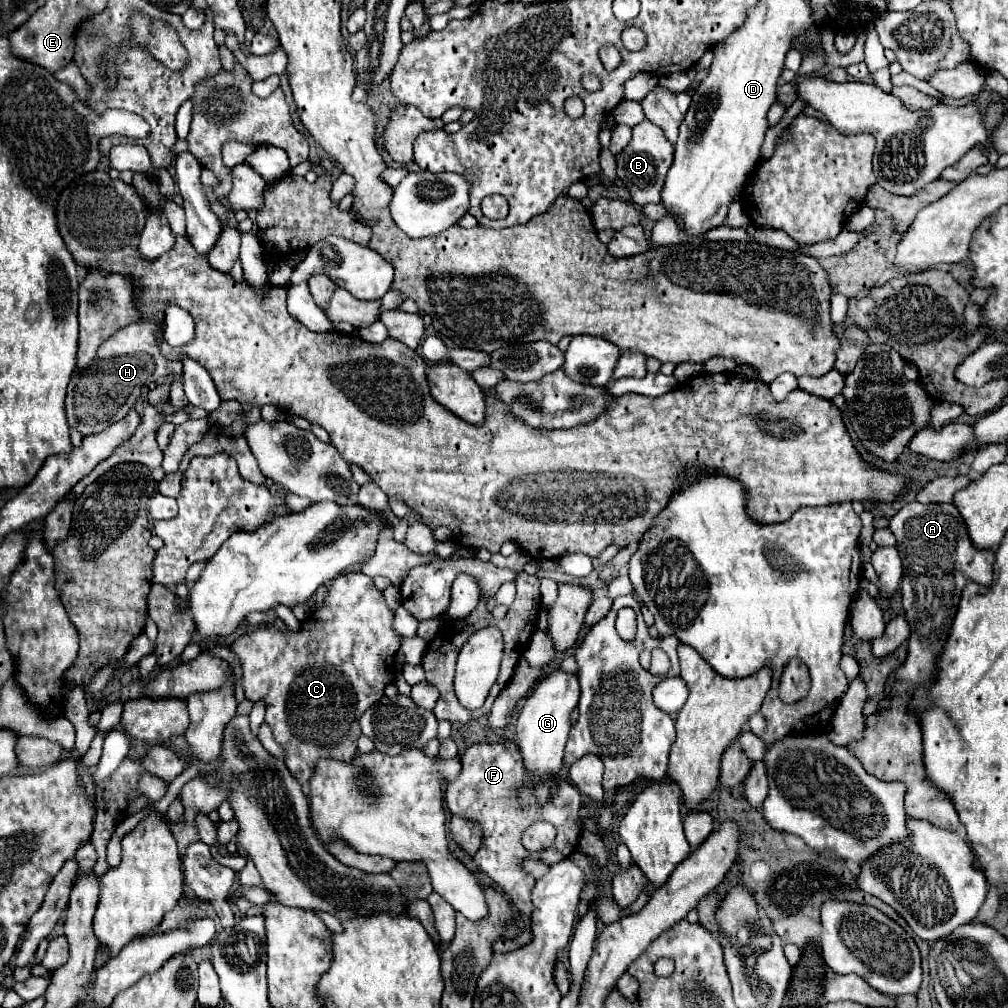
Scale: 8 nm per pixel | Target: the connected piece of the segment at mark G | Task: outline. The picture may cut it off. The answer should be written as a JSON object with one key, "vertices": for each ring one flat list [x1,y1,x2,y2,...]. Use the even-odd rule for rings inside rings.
{"vertices":[[561,669,545,673,533,693,527,697,519,719,517,719,517,745,525,759,529,775,557,775,563,767,563,749,571,729,571,713,579,703,579,681,575,673,565,673]]}

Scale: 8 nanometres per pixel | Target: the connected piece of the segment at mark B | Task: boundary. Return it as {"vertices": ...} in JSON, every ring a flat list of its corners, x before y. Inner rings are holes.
{"vertices":[[647,119,632,128,631,143,615,157,617,161,617,177,629,189,635,205,645,207,649,203,661,201,661,189,665,183,665,175,673,163,673,145,665,139,663,131,649,123]]}

